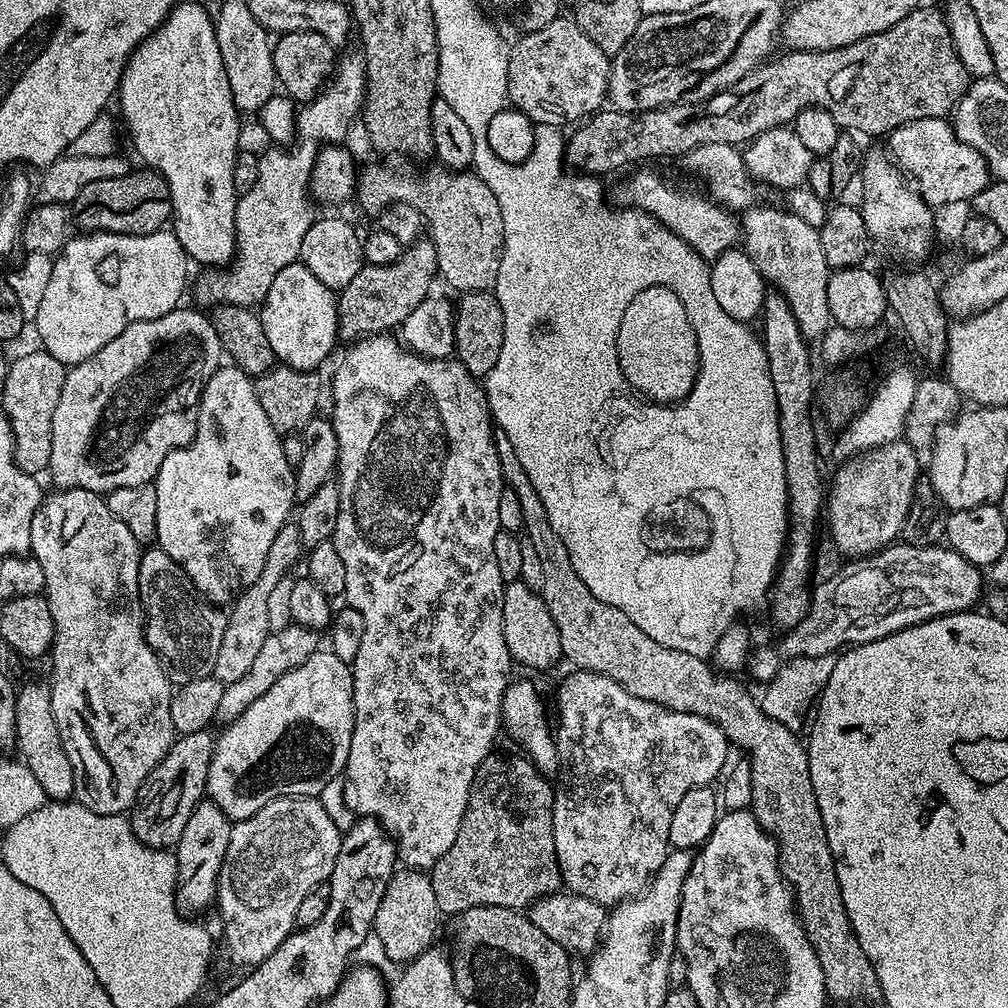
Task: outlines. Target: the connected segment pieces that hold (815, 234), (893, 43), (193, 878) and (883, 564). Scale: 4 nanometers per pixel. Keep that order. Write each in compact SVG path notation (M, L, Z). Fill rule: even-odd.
M753 206L742 216L742 247L754 262L762 278L775 291L781 292L790 302L790 310L802 330L805 340L823 341L828 329L833 327L830 302L826 302L826 286L830 269L826 254L822 254L820 233L814 226L806 226L802 218L780 208Z
M919 6L896 25L881 33L870 34L852 45L823 52L788 50L785 53L785 56L777 55L771 63L761 64L746 78L722 92L715 92L710 99L699 104L671 104L645 112L597 112L583 121L573 136L567 137L567 163L573 164L571 167L577 173L604 178L607 172L616 172L627 164L636 164L639 160L656 160L659 156L680 158L684 153L710 142L744 146L766 130L791 125L797 114L809 106L831 110L834 122L849 133L861 132L864 136L883 137L909 120L944 118L955 113L956 104L966 94L970 83L966 66L962 66L962 58L958 58L952 44L948 21L939 7Z
M207 798L200 801L199 806L190 814L190 822L182 829L182 838L178 838L174 855L176 858L176 902L184 914L196 914L218 896L220 868L226 858L226 850L230 846L230 830L233 821L213 800Z
M903 542L875 553L871 558L856 558L848 564L833 580L824 580L812 588L812 601L808 613L798 626L787 629L777 648L760 648L751 653L750 669L752 676L761 682L775 678L782 662L797 659L800 656L822 656L839 653L849 646L874 642L886 638L895 632L906 632L910 626L933 620L939 616L949 616L955 612L967 613L981 603L986 592L986 583L980 577L981 569L970 563L962 554L953 552L947 546L919 548Z

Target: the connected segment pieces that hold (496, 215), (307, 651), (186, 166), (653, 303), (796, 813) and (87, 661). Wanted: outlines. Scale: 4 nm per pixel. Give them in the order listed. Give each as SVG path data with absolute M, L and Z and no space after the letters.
M368 164L365 168L363 165L356 181L355 203L360 203L364 212L379 214L394 202L410 202L410 206L426 214L428 228L436 224L436 232L460 232L460 240L480 240L480 264L496 268L496 244L504 244L498 198L475 171L454 172L435 167L419 176L416 172L399 172L388 164Z
M294 623L288 624L286 630L269 632L265 644L262 645L262 651L257 655L251 670L242 674L242 678L238 678L238 682L224 686L222 702L218 702L215 723L220 726L234 723L253 702L258 702L258 698L262 698L262 694L266 694L266 690L270 690L270 686L274 686L274 682L278 682L278 678L282 678L282 674L302 666L302 662L306 662L306 658L313 656L321 647L320 640L316 636L319 636L317 629L303 628Z
M177 3L168 19L132 51L132 57L128 59L128 64L124 68L124 73L120 79L118 104L119 100L120 112L124 115L125 126L128 127L128 136L132 139L137 154L148 163L145 165L151 171L160 174L160 177L166 182L166 186L170 190L174 231L178 242L182 246L184 255L188 257L189 261L196 263L197 260L200 264L208 264L204 266L231 265L236 254L236 201L238 199L238 193L234 190L234 162L236 161L236 153L241 151L242 148L242 144L240 144L240 120L242 120L242 114L236 109L234 94L230 90L230 78L226 78L226 66L222 66L222 50L218 50L216 21L210 15L210 12L208 16L207 10L200 4Z
M647 287L627 306L616 339L619 368L629 387L651 403L671 404L688 396L700 368L697 336L684 303L666 287Z
M502 431L495 433L496 453L500 469L504 475L505 485L518 494L518 502L522 502L522 518L524 519L523 535L532 543L534 551L542 561L542 570L546 578L538 589L546 602L546 610L550 610L550 618L558 626L558 638L562 642L562 656L572 663L573 669L582 672L602 674L606 678L614 678L618 686L630 690L634 698L646 698L646 702L654 702L658 706L666 706L679 712L697 712L712 720L724 731L729 745L740 747L739 751L749 760L750 781L752 785L752 802L750 811L769 836L773 837L778 849L780 873L788 882L793 896L796 897L796 910L800 913L800 923L803 924L814 950L818 954L818 962L822 966L824 981L828 987L828 995L840 1004L880 1004L884 995L878 982L878 974L874 974L874 966L870 966L870 958L866 958L862 946L858 946L858 938L850 926L850 918L846 914L846 906L842 902L842 890L838 886L838 874L834 866L834 858L830 854L830 842L826 842L826 826L822 826L822 810L818 810L818 798L814 798L814 782L810 780L810 760L805 741L795 731L770 718L761 708L761 701L748 693L744 684L739 684L736 678L726 674L715 674L709 661L702 656L686 654L686 650L670 650L654 638L642 634L618 606L606 606L590 590L586 590L586 582L578 578L574 566L570 562L570 553L566 550L562 538L554 534L554 526L546 518L546 508L538 498L538 492L530 482L522 462L514 454L514 446L510 446L510 438Z
M65 488L53 491L53 496L43 501L40 509L36 511L34 522L30 526L30 542L32 552L36 561L42 565L42 574L46 574L43 595L48 597L50 614L54 618L54 630L56 636L52 639L52 680L50 687L52 690L52 709L54 710L54 722L58 722L58 734L62 738L62 750L66 750L66 758L70 758L70 766L74 770L76 779L76 791L74 793L75 803L86 806L94 810L94 814L103 816L118 816L127 813L135 805L141 788L147 780L154 766L170 750L174 733L170 722L170 702L174 685L164 672L164 666L160 662L159 656L148 640L144 637L144 607L140 605L140 591L138 590L138 566L142 555L142 546L130 534L130 529L114 514L110 514L110 506L107 499L99 492L82 490L81 488Z

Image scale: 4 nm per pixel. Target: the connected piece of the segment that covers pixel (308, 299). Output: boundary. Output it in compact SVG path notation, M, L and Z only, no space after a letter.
M291 264L278 273L278 278L270 282L263 304L259 305L258 315L262 330L281 365L302 372L319 369L319 364L338 344L340 319L336 313L337 303L337 293L322 286L304 264Z

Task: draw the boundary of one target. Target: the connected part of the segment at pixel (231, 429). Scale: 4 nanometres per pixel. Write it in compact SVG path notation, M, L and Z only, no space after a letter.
M221 366L208 377L200 399L196 437L187 448L176 448L164 459L154 481L158 494L155 543L191 578L193 588L217 606L231 605L262 574L266 554L270 554L278 530L289 523L297 503L294 466L286 462L282 436L270 426L253 381L235 366Z

